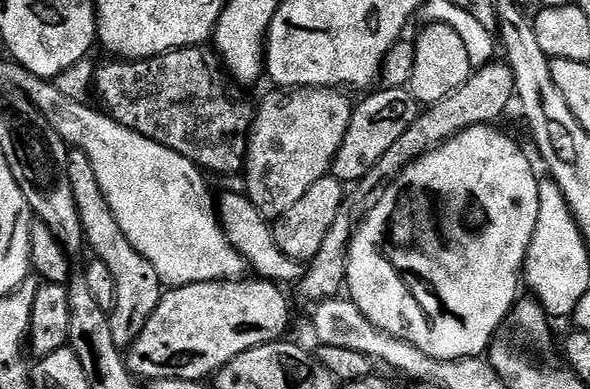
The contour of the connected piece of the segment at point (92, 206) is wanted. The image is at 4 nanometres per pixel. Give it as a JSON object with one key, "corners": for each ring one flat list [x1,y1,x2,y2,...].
{"corners":[[73,148,68,155,67,167,68,181,73,189,74,203,77,204,78,213,81,216,81,225,84,227,84,241,89,245,99,260,104,261,115,283,115,307,110,311,110,325,115,333,123,333,120,343,123,348,131,348,136,340,137,328,134,321,138,309,142,303,142,295,147,291,152,281,152,269,145,257,136,253,136,249,130,237,124,233,124,229,118,225,114,211,107,203,107,199,98,185,98,175,94,175,94,169,88,154,84,150]]}

